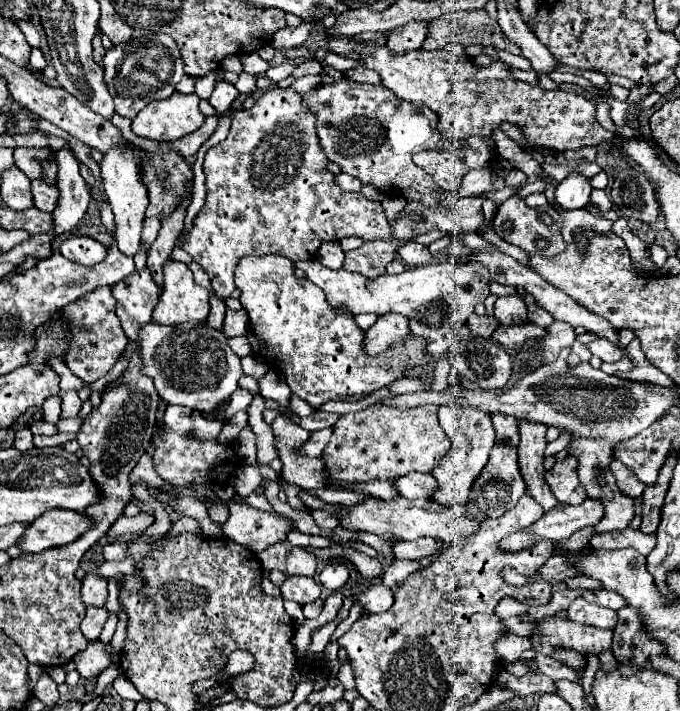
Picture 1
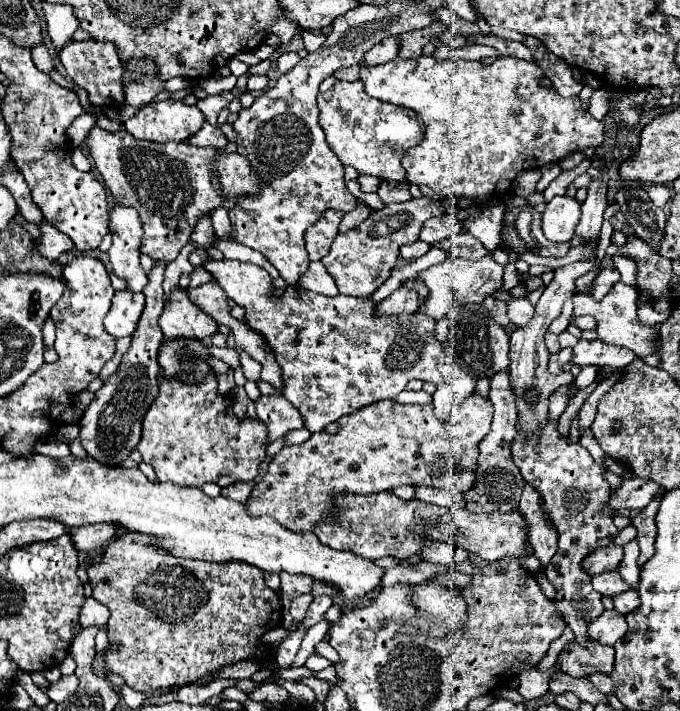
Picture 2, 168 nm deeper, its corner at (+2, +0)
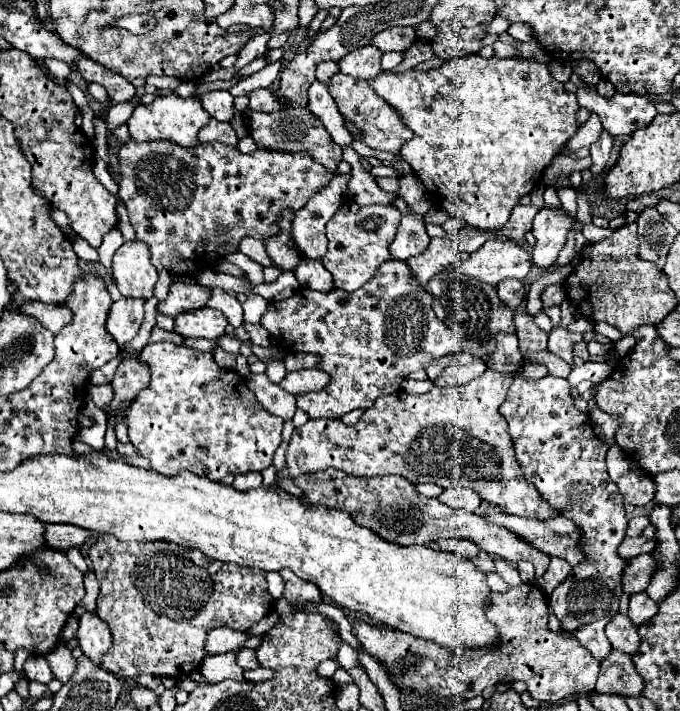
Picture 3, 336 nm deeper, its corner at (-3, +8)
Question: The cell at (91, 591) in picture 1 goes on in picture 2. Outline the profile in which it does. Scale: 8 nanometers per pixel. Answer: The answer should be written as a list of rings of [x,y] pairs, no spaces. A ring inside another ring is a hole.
[[[87,598],[83,608],[81,608],[81,616],[79,616],[79,624],[81,628],[105,628],[107,626],[107,620],[109,620],[109,610],[107,606],[103,606],[101,602],[93,600],[93,598]]]

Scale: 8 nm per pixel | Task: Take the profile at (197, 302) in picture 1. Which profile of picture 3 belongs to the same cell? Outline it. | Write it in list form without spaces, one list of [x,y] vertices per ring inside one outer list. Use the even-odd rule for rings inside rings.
[[[202,308],[202,310],[190,310],[186,314],[178,314],[174,318],[174,332],[186,336],[186,338],[212,338],[218,340],[224,336],[228,320],[220,310],[214,308]]]

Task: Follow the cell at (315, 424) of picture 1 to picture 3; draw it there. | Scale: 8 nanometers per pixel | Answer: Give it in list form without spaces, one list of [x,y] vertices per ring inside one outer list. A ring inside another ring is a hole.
[[[252,374],[246,382],[246,386],[256,394],[256,400],[262,408],[266,408],[270,414],[280,416],[282,420],[292,420],[296,412],[296,398],[294,394],[286,392],[278,384],[270,382],[266,374]]]

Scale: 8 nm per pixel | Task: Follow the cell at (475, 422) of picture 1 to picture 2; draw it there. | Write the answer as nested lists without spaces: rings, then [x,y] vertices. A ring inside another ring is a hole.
[[[207,260],[203,266],[213,274],[217,284],[223,286],[227,296],[245,310],[245,320],[249,322],[249,326],[267,340],[269,348],[283,368],[283,396],[301,412],[305,428],[309,432],[321,432],[327,424],[337,422],[341,416],[371,406],[379,400],[395,398],[409,380],[433,382],[437,386],[432,403],[435,415],[439,418],[447,418],[447,410],[454,409],[455,404],[459,406],[475,392],[475,378],[459,370],[459,366],[455,366],[455,360],[443,352],[443,346],[435,336],[435,320],[427,318],[427,314],[415,312],[405,314],[403,318],[379,318],[375,314],[377,306],[371,298],[351,298],[345,294],[327,298],[323,294],[307,292],[297,284],[287,286],[285,294],[279,300],[273,300],[269,296],[273,290],[271,276],[263,276],[263,268],[255,264],[237,260]]]

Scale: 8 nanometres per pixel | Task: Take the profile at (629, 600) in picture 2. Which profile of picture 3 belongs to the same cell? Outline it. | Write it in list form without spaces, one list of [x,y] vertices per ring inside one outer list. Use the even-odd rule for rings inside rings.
[[[638,592],[630,596],[630,608],[628,608],[628,616],[630,620],[638,626],[640,622],[646,622],[648,618],[652,618],[652,614],[656,614],[656,602],[652,598],[648,598],[648,594]]]

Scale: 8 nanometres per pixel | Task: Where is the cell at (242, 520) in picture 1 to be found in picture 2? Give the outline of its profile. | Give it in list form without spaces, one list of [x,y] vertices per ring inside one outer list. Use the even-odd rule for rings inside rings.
[[[471,394],[467,402],[447,410],[447,418],[439,420],[433,414],[433,404],[399,404],[395,400],[381,400],[373,406],[357,410],[339,420],[339,432],[311,434],[309,440],[295,446],[283,446],[271,460],[267,474],[255,484],[247,508],[251,514],[269,514],[289,530],[313,530],[323,518],[333,514],[333,498],[343,492],[373,494],[381,490],[393,490],[397,486],[431,486],[449,488],[461,482],[461,492],[475,486],[475,470],[479,458],[479,442],[489,434],[493,420],[493,406],[481,394]]]

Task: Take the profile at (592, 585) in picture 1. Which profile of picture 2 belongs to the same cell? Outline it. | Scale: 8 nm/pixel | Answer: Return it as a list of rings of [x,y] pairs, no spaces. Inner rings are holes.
[[[617,570],[613,572],[605,572],[605,574],[599,574],[599,576],[593,576],[591,580],[593,588],[605,596],[615,596],[619,592],[625,592],[629,590],[629,586],[623,582],[623,578],[619,578]]]

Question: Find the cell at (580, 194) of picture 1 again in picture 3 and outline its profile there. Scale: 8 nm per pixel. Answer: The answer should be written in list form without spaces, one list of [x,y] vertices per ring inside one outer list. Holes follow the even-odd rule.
[[[542,208],[536,214],[534,226],[532,226],[532,234],[536,236],[532,262],[540,268],[548,268],[550,264],[554,264],[574,224],[576,224],[576,218],[564,212],[562,208]]]

